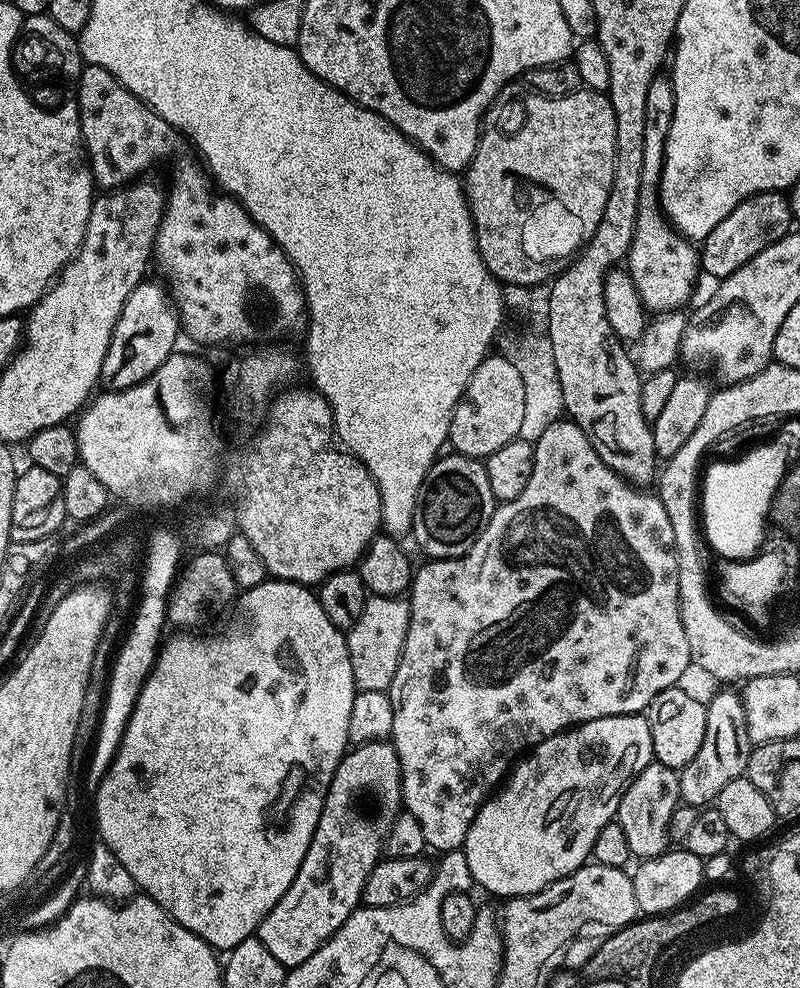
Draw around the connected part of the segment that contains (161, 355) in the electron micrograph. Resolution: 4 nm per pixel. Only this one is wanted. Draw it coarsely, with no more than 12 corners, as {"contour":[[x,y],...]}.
{"contour":[[140,283],[115,324],[99,379],[125,392],[175,351],[179,317]]}

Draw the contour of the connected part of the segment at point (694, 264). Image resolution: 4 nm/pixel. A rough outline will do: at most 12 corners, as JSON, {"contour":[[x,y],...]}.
{"contour":[[642,210],[626,271],[645,309],[687,302],[698,252]]}

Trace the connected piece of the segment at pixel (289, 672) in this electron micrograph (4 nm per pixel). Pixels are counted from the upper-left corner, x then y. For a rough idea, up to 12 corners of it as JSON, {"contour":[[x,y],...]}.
{"contour":[[311,587],[163,641],[99,839],[213,950],[290,890],[349,747]]}

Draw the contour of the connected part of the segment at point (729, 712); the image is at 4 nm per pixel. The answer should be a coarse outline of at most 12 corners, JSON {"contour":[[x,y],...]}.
{"contour":[[739,691],[706,704],[698,754],[679,769],[681,801],[711,805],[747,773]]}

